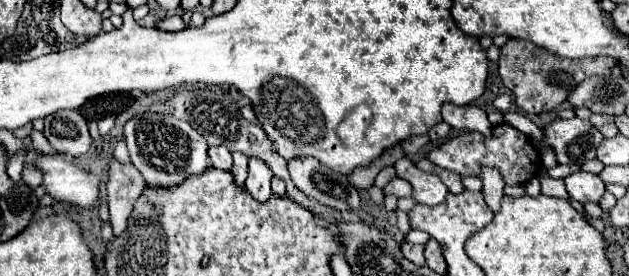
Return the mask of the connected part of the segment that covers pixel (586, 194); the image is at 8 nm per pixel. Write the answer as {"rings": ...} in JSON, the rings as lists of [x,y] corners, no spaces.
{"rings":[[[578,170],[570,176],[566,176],[564,182],[566,182],[566,190],[568,190],[570,198],[574,198],[582,204],[584,202],[600,202],[600,198],[606,192],[602,178],[598,174],[584,172],[584,170]]]}

